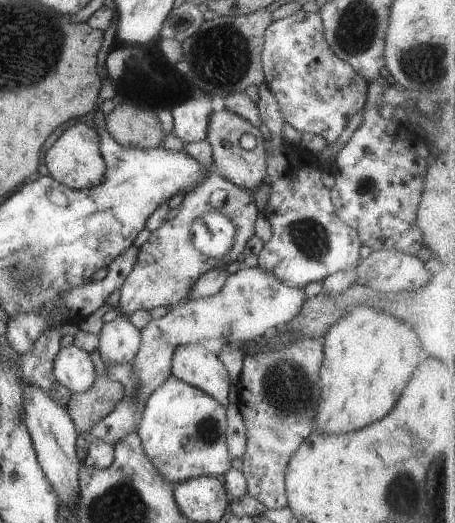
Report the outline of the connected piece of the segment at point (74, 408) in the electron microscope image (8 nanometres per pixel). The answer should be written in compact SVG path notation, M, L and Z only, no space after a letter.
M96 375L93 384L82 393L72 393L66 404L78 435L87 438L88 430L99 422L116 402L124 397L124 389L109 376Z

